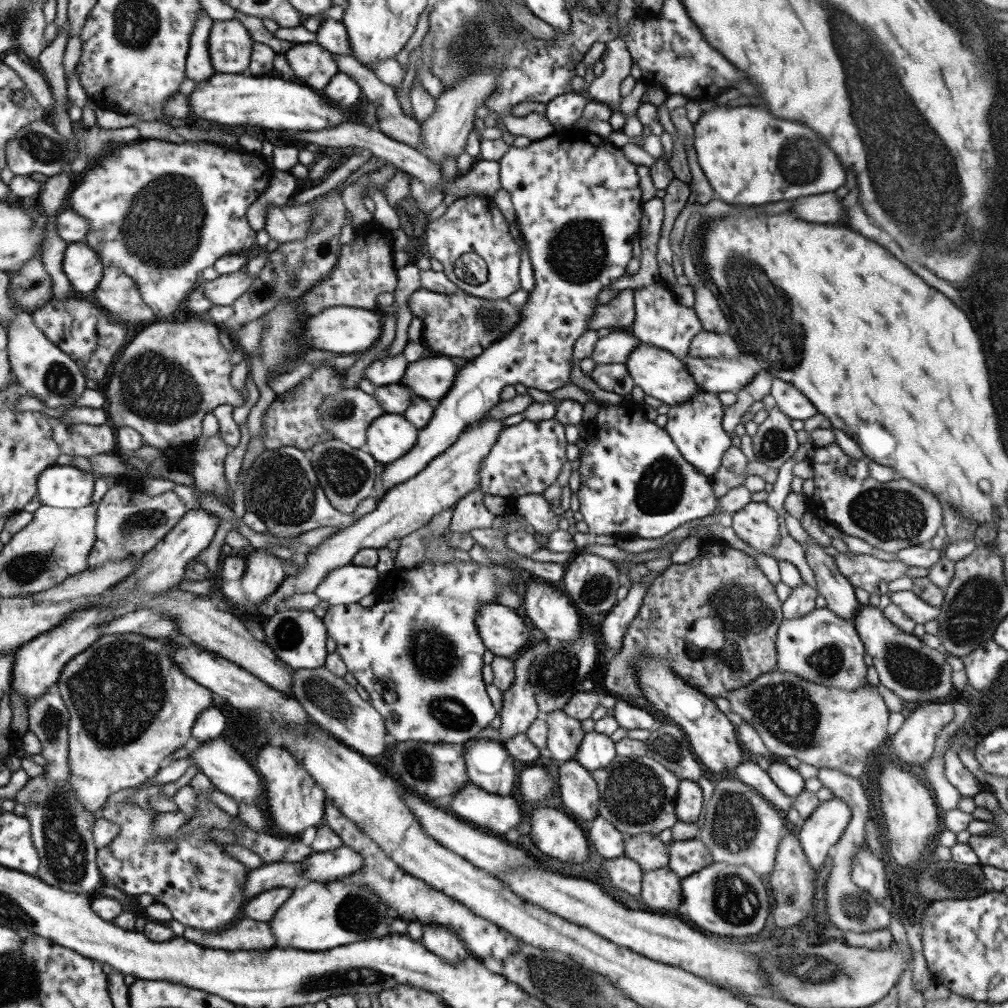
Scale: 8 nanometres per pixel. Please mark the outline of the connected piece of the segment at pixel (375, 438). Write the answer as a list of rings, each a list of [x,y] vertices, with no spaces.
[[[383,413],[367,427],[368,453],[383,465],[402,457],[417,440],[418,430],[402,414]]]

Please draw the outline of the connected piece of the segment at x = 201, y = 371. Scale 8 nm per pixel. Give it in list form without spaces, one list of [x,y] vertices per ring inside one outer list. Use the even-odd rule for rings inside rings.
[[[191,317],[180,324],[153,320],[147,327],[137,332],[119,355],[111,380],[104,390],[106,409],[116,428],[128,426],[141,435],[143,445],[156,449],[179,448],[195,442],[201,434],[201,420],[216,406],[227,404],[241,406],[245,398],[230,383],[232,369],[229,357],[231,352],[217,339],[218,326],[202,319]]]

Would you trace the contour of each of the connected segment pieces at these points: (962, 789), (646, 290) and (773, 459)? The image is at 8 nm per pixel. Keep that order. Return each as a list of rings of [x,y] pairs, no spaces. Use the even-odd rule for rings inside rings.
[[[947,749],[944,752],[943,774],[947,782],[957,789],[957,793],[963,797],[973,797],[975,794],[982,792],[985,788],[969,772],[958,759],[957,751]]]
[[[656,279],[633,291],[634,315],[629,326],[629,332],[641,343],[656,346],[670,352],[679,359],[684,359],[689,343],[701,329],[699,319],[692,308],[685,308],[663,285],[663,281]]]
[[[775,407],[769,409],[765,420],[758,424],[750,443],[755,461],[777,469],[799,446],[795,430],[790,427],[790,418]]]

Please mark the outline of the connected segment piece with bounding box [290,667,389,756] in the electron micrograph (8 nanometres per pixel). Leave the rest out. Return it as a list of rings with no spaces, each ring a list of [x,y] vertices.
[[[325,667],[292,669],[290,692],[316,728],[336,741],[353,748],[355,752],[361,752],[363,756],[379,756],[385,750],[389,737],[381,715],[371,703],[362,700],[342,677],[331,674]]]

